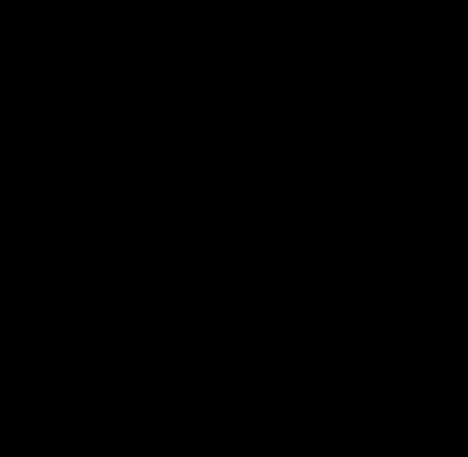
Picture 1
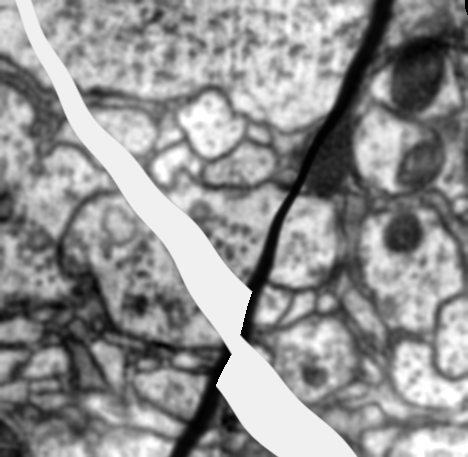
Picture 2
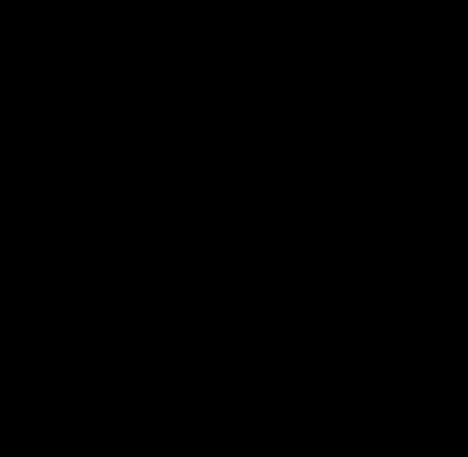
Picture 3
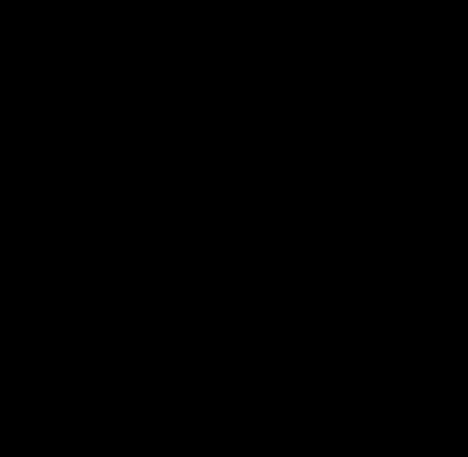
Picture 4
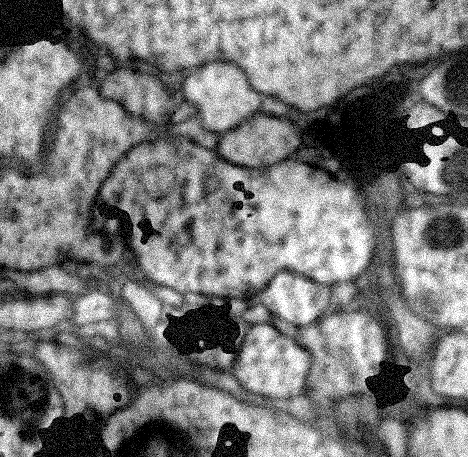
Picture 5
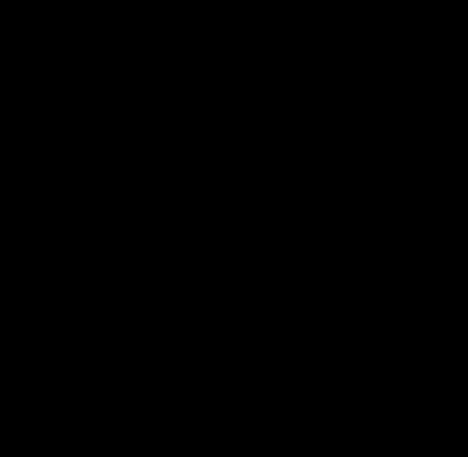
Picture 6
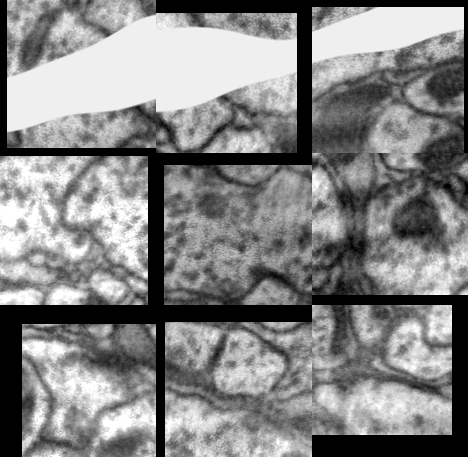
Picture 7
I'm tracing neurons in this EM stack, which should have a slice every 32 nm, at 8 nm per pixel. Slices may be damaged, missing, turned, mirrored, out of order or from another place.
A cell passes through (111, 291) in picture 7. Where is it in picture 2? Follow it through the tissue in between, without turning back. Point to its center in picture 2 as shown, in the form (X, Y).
(112, 359)

